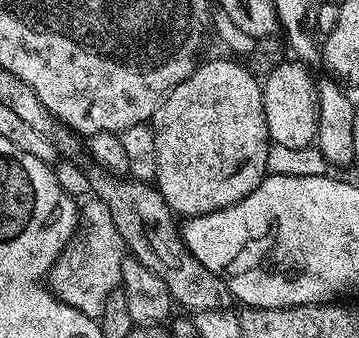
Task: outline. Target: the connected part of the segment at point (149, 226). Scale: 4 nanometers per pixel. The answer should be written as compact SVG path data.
M99 165L89 166L87 172L91 194L100 199L102 205L106 205L106 209L110 209L114 229L118 229L118 233L122 237L125 248L130 252L131 258L138 260L142 265L146 265L146 269L150 269L150 273L162 277L166 289L170 289L173 300L179 306L181 303L182 306L189 307L189 312L192 313L219 311L229 306L228 286L217 275L210 273L210 269L206 269L206 265L202 265L202 261L198 261L198 257L194 257L194 253L190 253L190 249L184 243L184 237L178 223L176 227L177 216L170 209L170 205L164 200L159 189L153 186L152 183L143 183L137 179L125 177L120 173L110 172L107 168Z

